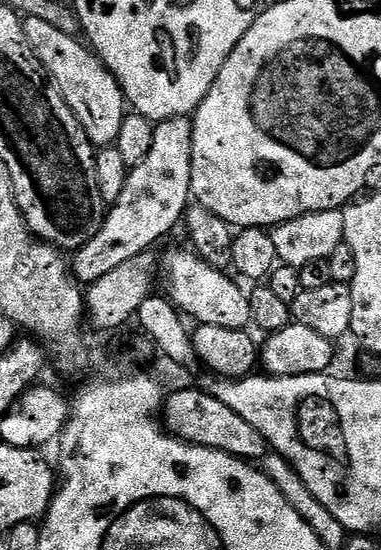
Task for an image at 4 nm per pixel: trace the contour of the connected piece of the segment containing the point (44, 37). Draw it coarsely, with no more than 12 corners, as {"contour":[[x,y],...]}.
{"contour":[[25,17],[33,54],[94,146],[112,146],[125,92],[84,40]]}

